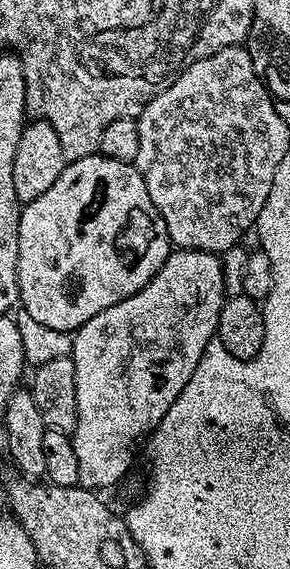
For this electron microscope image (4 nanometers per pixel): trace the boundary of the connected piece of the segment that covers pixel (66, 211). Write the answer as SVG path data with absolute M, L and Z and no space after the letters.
M102 154L72 160L66 168L61 170L61 178L57 178L57 182L53 182L53 186L49 186L49 190L45 190L45 194L41 194L41 198L33 198L33 202L22 205L19 213L19 241L17 242L19 304L22 311L29 313L36 322L50 326L52 330L74 333L75 329L81 327L85 322L89 322L89 318L101 314L101 310L109 310L109 306L117 306L117 302L137 294L141 290L141 286L148 284L157 274L157 270L161 270L161 266L167 261L172 251L173 245L165 222L161 218L157 206L153 206L153 198L149 198L149 186L145 186L145 178L134 164L126 164Z

